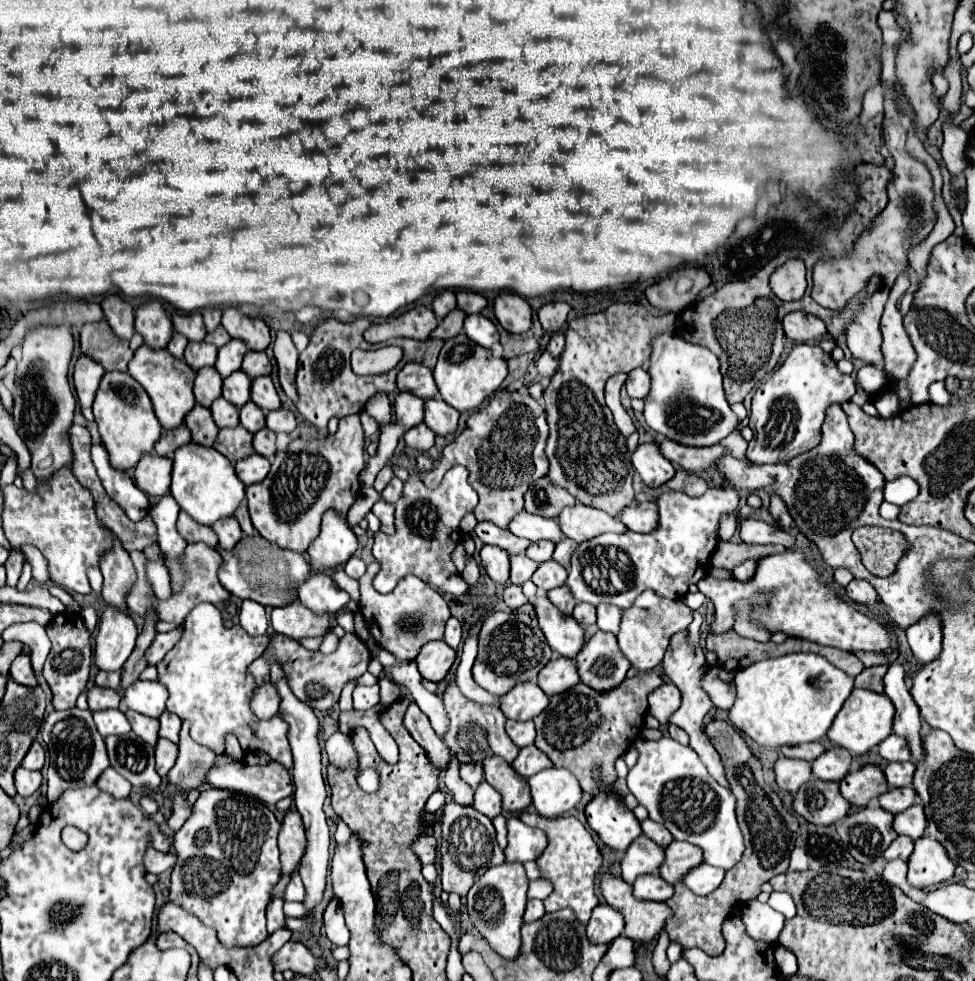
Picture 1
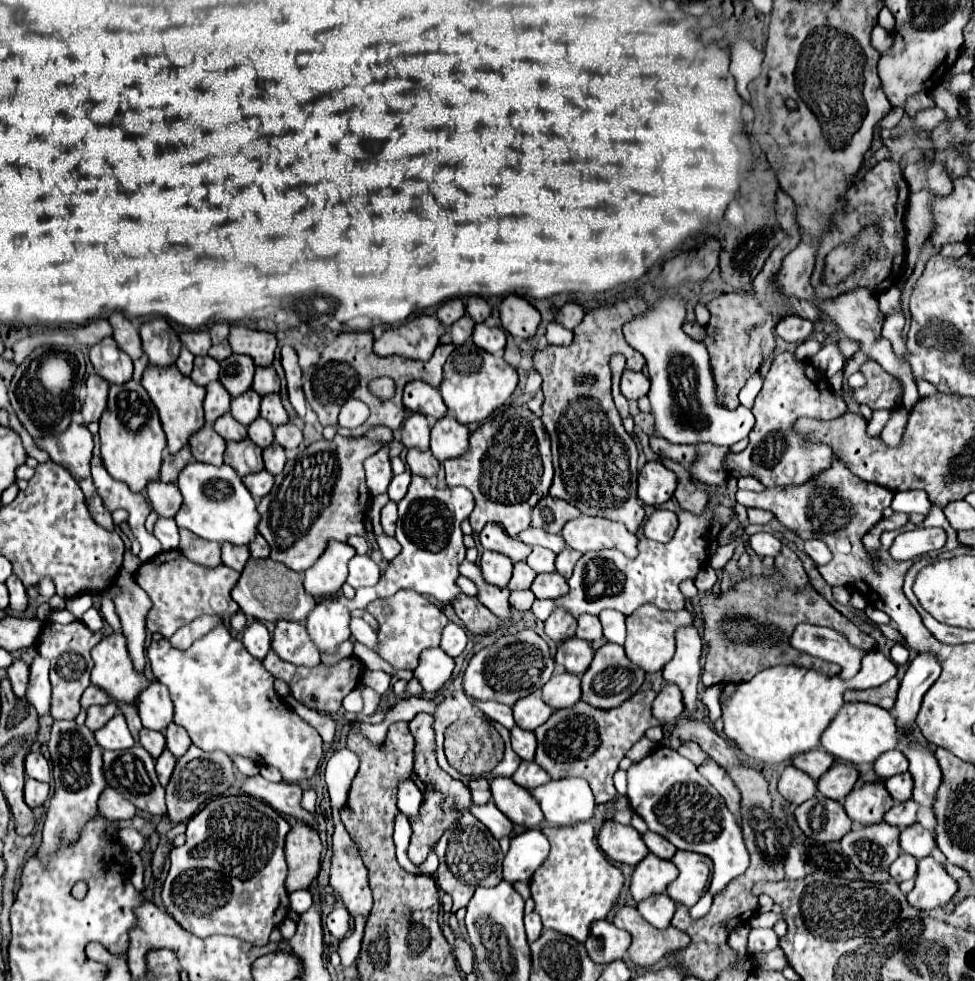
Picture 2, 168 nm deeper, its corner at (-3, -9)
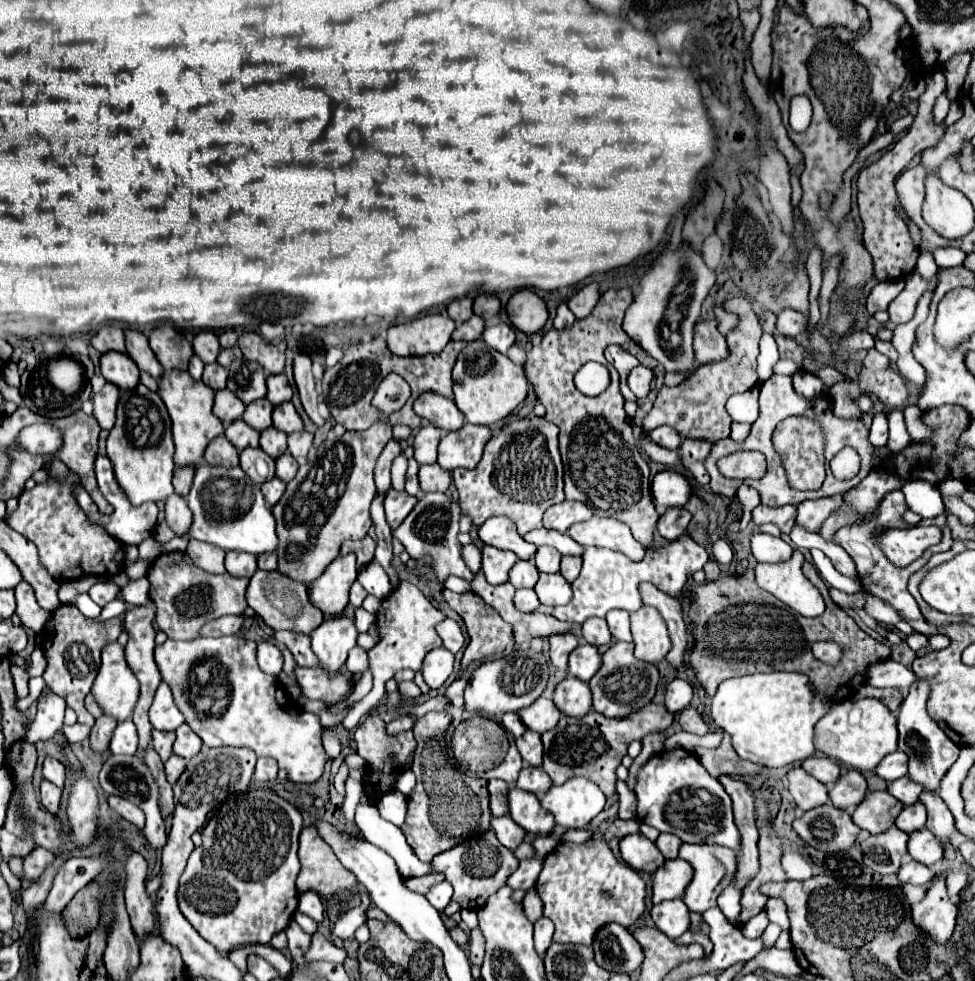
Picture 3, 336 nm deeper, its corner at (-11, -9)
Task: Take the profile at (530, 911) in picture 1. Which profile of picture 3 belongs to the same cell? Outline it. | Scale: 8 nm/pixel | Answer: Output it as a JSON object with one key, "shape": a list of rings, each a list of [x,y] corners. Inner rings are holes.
{"shape":[[[541,916],[537,922],[535,922],[535,950],[539,956],[545,956],[547,948],[551,946],[553,942],[553,922],[545,916]]]}

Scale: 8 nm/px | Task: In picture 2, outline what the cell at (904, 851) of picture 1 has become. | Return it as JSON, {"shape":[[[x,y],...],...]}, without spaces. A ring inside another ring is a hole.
{"shape":[[[901,852],[899,858],[891,864],[889,868],[889,874],[895,878],[895,880],[909,880],[909,878],[915,878],[917,874],[917,858],[915,856],[909,856],[907,852]]]}

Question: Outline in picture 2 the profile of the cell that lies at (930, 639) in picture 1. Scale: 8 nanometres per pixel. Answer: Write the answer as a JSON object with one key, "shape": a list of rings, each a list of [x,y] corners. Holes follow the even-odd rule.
{"shape":[[[917,654],[909,668],[905,678],[901,680],[899,692],[897,692],[897,704],[895,704],[895,718],[899,728],[911,728],[915,726],[915,716],[921,706],[923,694],[931,688],[931,684],[939,678],[941,666],[935,654]]]}

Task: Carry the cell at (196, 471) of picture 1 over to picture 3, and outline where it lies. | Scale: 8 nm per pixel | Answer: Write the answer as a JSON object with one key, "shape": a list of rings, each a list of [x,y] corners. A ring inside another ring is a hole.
{"shape":[[[201,464],[195,470],[193,488],[187,496],[187,504],[193,512],[193,526],[189,530],[189,538],[215,544],[225,552],[249,552],[253,556],[261,556],[267,552],[277,550],[277,532],[275,532],[275,518],[265,504],[265,498],[259,486],[247,478],[247,474],[237,468],[221,468]]]}

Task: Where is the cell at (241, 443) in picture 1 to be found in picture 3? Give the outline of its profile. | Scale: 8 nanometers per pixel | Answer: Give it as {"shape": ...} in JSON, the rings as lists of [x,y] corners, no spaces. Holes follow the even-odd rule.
{"shape":[[[245,448],[241,454],[241,466],[243,470],[247,470],[247,476],[253,480],[253,482],[267,482],[267,476],[263,472],[259,472],[259,462],[265,462],[269,466],[269,478],[275,476],[275,460],[269,458],[261,448]]]}

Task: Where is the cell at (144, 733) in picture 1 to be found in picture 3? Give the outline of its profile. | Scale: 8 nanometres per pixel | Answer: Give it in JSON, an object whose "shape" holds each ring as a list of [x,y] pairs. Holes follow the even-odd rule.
{"shape":[[[153,730],[153,748],[161,756],[163,762],[167,762],[167,758],[173,754],[173,750],[171,750],[173,742],[175,742],[175,732]]]}

